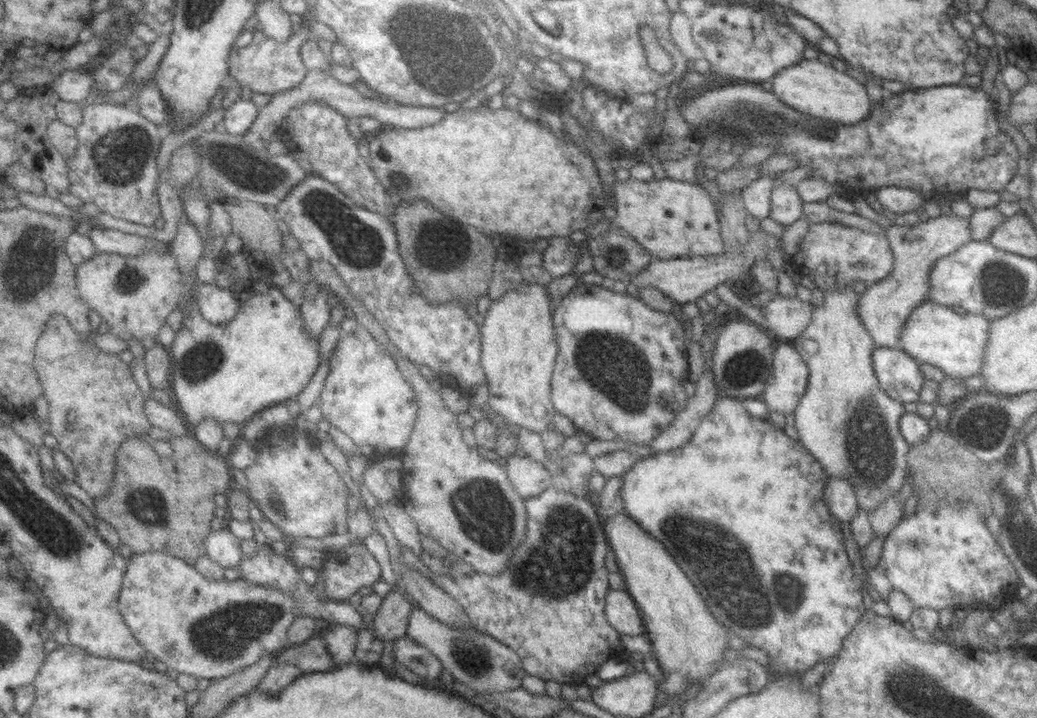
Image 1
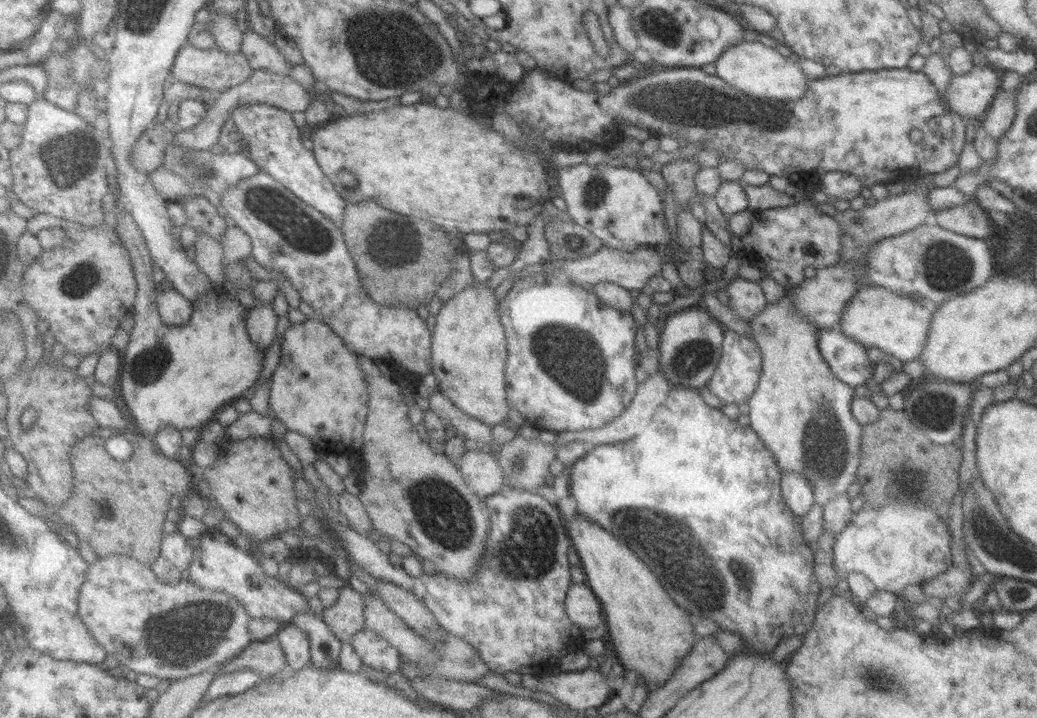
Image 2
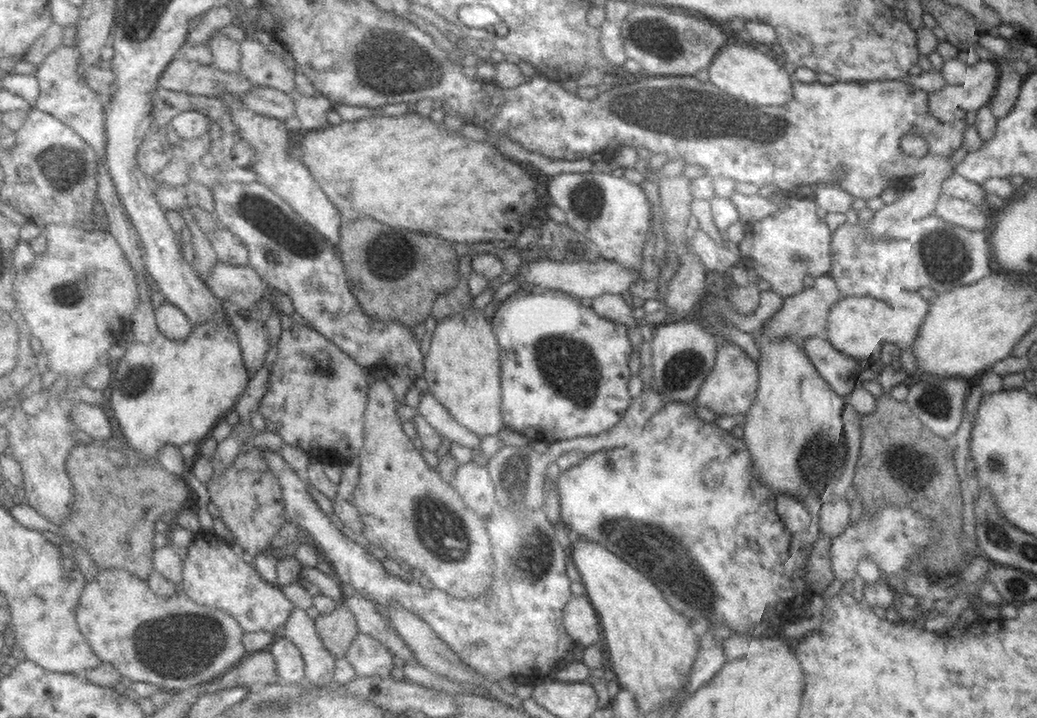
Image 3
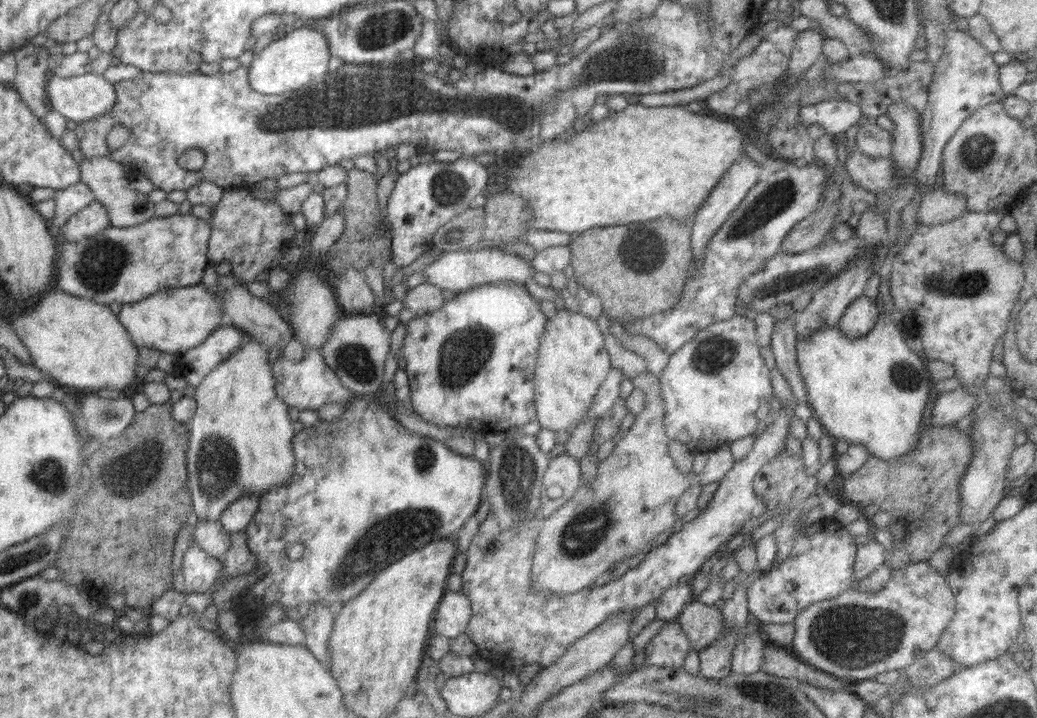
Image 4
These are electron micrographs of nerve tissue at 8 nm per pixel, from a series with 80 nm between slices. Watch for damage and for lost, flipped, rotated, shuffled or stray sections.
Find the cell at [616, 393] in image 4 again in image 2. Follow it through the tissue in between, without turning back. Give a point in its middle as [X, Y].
[463, 425]

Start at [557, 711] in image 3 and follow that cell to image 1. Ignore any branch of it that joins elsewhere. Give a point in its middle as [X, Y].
[632, 696]

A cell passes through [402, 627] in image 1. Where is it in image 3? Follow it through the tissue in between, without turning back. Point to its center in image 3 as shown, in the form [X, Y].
[336, 631]

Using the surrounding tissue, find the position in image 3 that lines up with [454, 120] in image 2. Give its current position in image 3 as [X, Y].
[450, 130]

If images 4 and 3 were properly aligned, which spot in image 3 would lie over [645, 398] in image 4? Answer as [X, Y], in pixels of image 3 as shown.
[387, 408]

